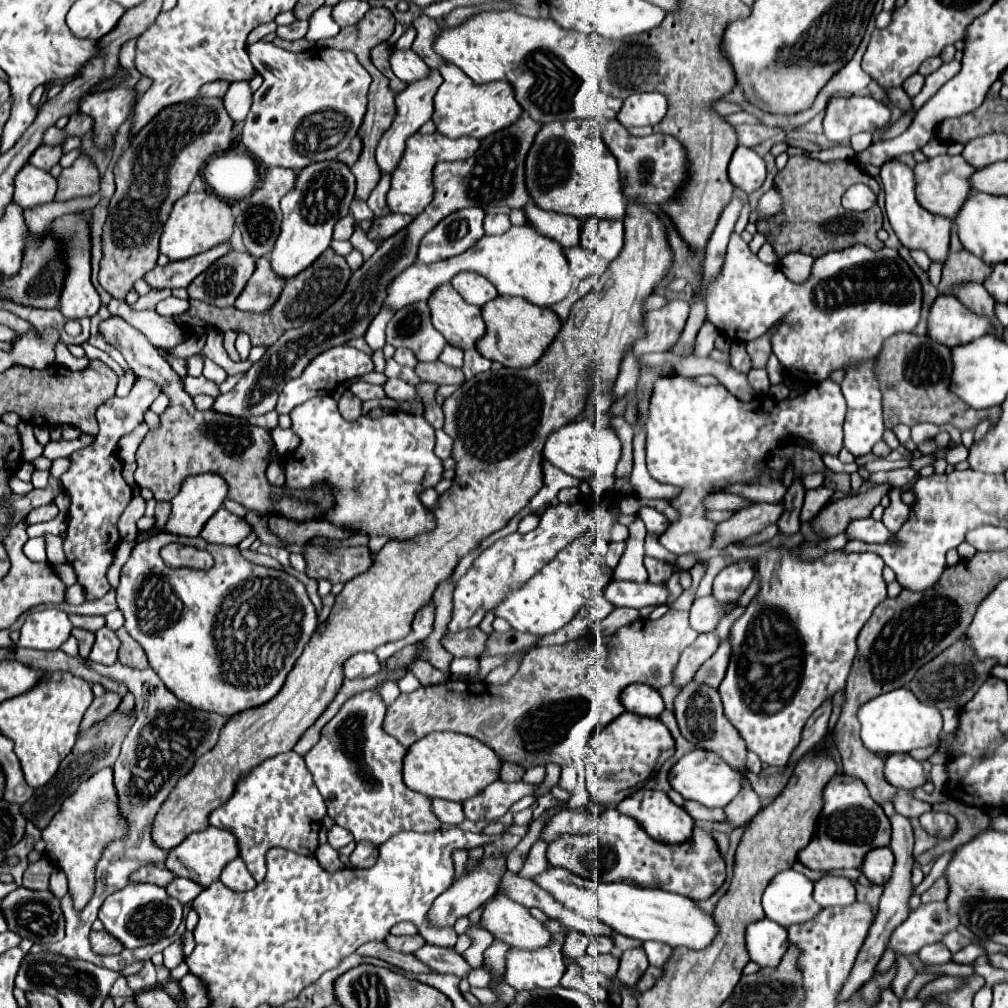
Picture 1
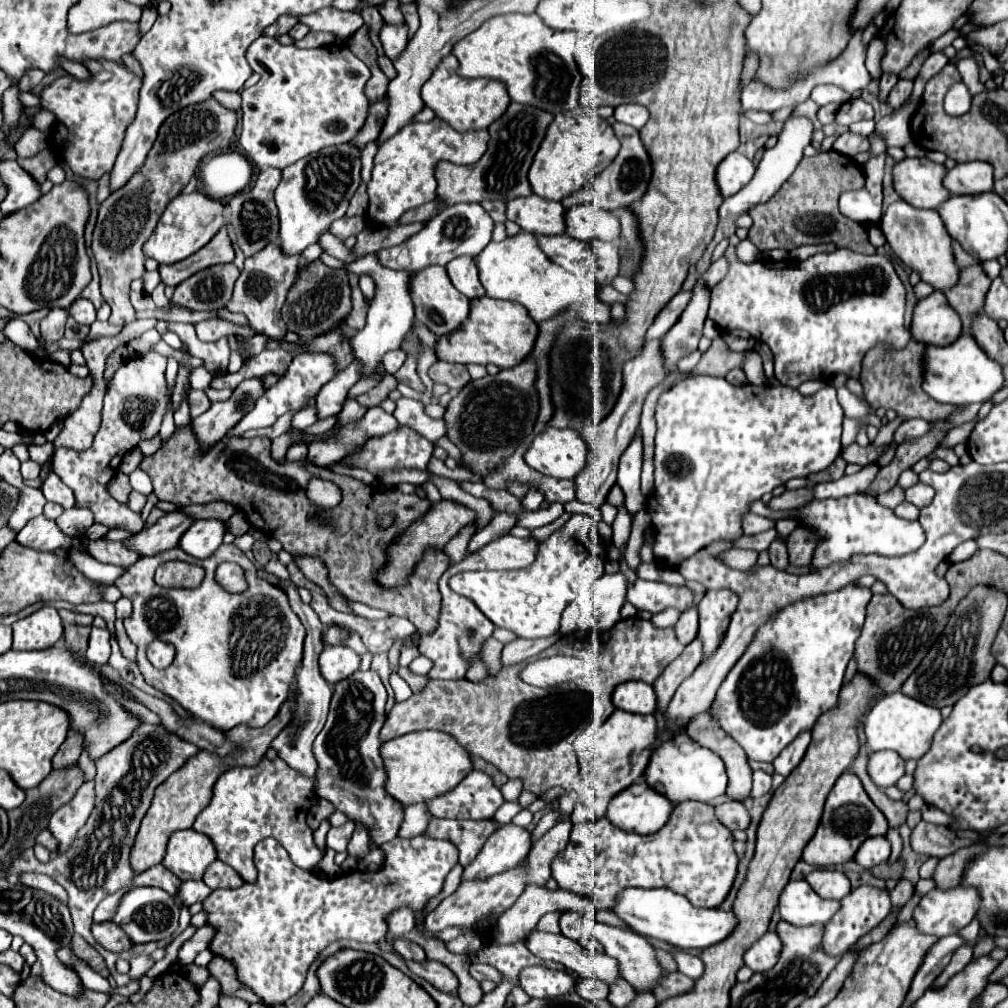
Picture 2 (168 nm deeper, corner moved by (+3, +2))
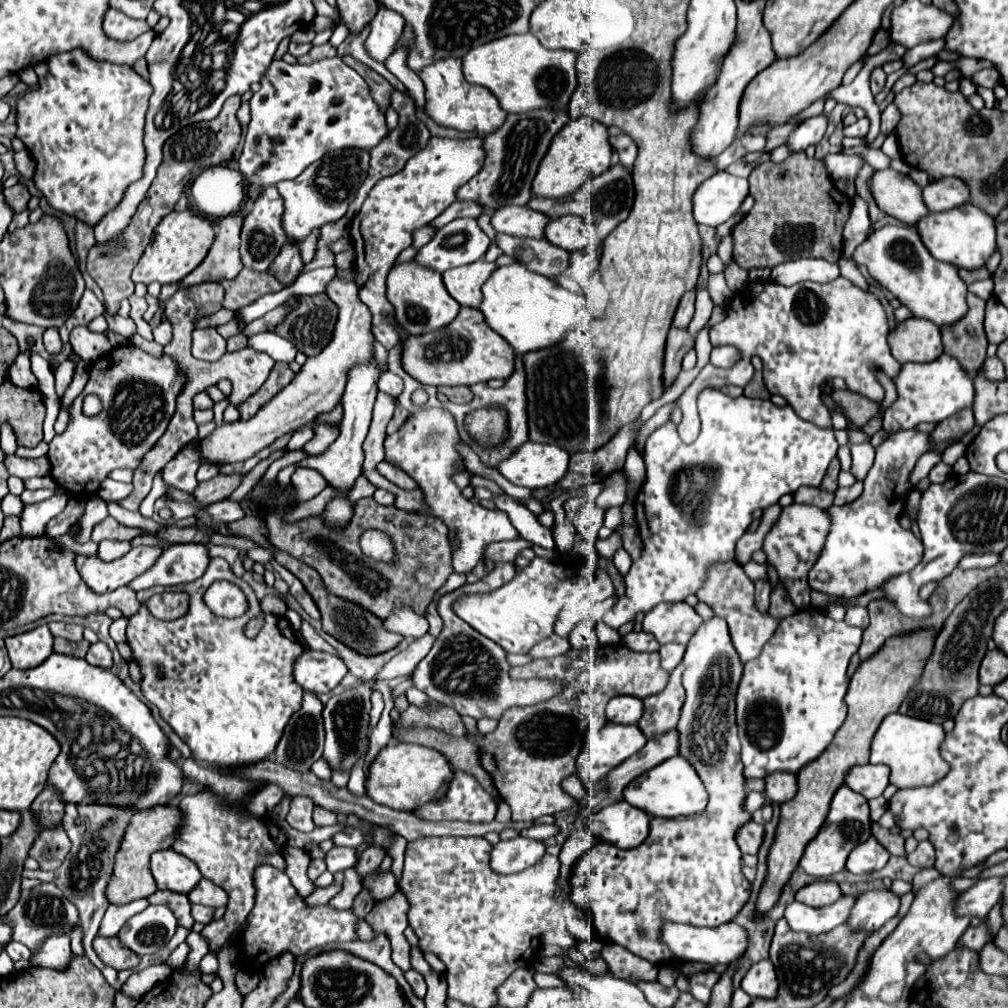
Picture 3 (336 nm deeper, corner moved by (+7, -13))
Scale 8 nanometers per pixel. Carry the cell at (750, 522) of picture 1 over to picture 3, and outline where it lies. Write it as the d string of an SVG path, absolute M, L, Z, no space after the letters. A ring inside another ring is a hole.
M799 488L793 494L793 500L797 504L811 504L811 506L817 506L821 510L827 510L833 504L833 494L825 492L821 488Z

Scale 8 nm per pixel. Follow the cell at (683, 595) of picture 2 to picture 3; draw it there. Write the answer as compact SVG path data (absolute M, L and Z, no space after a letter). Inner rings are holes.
M661 602L645 614L643 630L657 636L659 644L687 644L701 622L701 616L687 602Z

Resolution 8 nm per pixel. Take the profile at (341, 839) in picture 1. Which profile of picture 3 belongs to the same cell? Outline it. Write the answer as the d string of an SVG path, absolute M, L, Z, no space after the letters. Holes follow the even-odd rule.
M333 846L327 852L325 862L327 862L327 870L331 874L335 874L339 870L347 870L347 868L351 868L355 864L355 850L343 848L343 846Z

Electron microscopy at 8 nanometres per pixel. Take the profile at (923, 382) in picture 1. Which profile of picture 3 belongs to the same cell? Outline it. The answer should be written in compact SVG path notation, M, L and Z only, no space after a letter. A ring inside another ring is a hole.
M837 390L837 392L831 392L831 396L835 402L839 402L845 408L847 416L857 426L865 426L871 418L875 418L881 412L879 402L875 402L863 394L851 392L851 390Z

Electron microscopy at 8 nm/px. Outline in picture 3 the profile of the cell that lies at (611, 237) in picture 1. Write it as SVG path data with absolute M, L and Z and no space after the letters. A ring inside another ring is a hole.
M561 216L551 220L545 228L545 238L567 252L583 250L585 246L599 242L597 228L579 216Z

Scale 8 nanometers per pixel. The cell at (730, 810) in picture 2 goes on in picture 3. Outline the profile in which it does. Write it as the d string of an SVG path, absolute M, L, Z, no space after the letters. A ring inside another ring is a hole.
M747 822L735 832L735 842L743 854L757 854L761 840L763 840L763 826L755 822Z

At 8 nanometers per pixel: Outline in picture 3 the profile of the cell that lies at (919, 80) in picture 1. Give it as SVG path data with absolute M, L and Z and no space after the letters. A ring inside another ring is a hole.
M889 104L889 106L881 112L881 130L883 130L885 134L891 134L893 128L897 126L899 118L901 118L899 108L895 108L895 104Z

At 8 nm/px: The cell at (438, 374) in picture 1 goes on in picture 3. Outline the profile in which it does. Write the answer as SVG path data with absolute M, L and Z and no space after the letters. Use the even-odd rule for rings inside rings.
M439 386L437 390L455 404L467 404L473 398L473 392L467 386Z

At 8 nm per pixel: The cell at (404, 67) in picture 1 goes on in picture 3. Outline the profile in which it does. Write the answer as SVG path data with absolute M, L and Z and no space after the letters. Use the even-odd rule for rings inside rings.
M389 8L379 10L371 22L371 34L365 40L367 54L377 62L385 62L393 54L403 28L405 20L399 12L393 12Z

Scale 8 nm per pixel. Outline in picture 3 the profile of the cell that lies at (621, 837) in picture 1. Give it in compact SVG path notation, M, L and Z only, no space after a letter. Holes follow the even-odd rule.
M713 616L705 620L697 632L691 636L687 644L687 652L683 658L683 686L687 692L687 700L681 710L681 720L677 724L681 736L681 756L687 758L697 770L709 792L709 804L703 812L693 816L679 818L653 818L651 832L647 840L631 850L621 850L609 842L597 842L589 848L571 868L571 876L567 878L567 900L583 912L593 914L595 930L601 938L615 942L629 952L653 962L653 964L675 964L677 958L657 940L657 928L663 920L683 922L691 926L719 926L731 922L743 904L749 898L751 884L741 874L741 850L733 840L733 832L741 826L741 822L751 820L741 804L745 800L747 788L741 776L741 758L739 758L739 740L735 726L735 692L741 680L743 664L737 660L737 652L733 652L733 644L729 638L729 630L725 620Z

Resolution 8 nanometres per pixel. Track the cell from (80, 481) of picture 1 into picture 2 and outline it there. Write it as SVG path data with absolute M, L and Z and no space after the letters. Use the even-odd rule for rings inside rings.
M159 353L131 357L109 379L103 411L101 411L101 425L99 425L99 431L95 433L93 445L85 451L59 447L53 455L51 467L61 477L61 481L69 489L73 489L77 505L91 509L95 515L95 523L101 523L107 529L125 529L129 533L137 533L145 525L141 515L133 513L127 505L117 503L107 493L107 483L117 473L121 457L127 451L135 449L141 443L141 437L153 439L159 433L163 415L169 407L169 387L165 381L165 365L167 365L167 357Z

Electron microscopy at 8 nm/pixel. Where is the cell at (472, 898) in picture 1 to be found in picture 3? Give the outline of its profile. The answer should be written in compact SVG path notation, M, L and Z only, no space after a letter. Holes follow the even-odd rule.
M517 836L513 840L503 840L491 850L491 870L495 874L517 874L533 866L545 854L545 844L541 840L529 840Z

